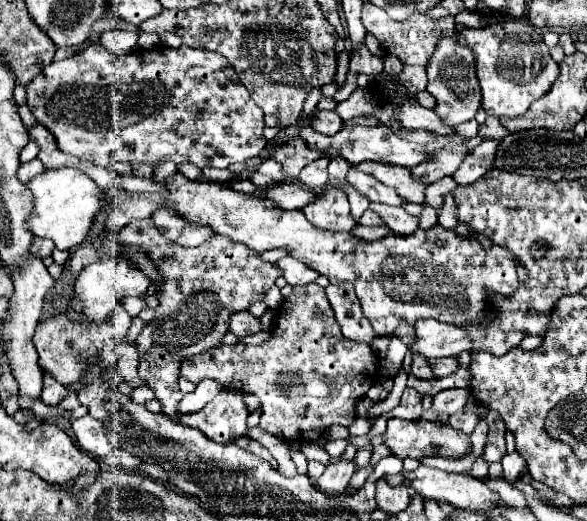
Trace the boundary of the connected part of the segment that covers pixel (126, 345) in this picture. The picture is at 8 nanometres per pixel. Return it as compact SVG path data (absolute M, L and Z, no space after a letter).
M122 307L114 309L110 319L104 321L102 325L90 323L88 317L84 315L80 315L78 323L74 323L66 317L64 311L58 311L46 317L44 321L40 321L32 337L32 343L40 355L38 365L44 373L50 373L62 385L76 383L90 371L90 367L98 365L102 371L110 371L110 369L120 371L124 381L130 383L132 387L146 387L144 379L138 377L136 343L126 339L130 323L132 323L132 317Z

